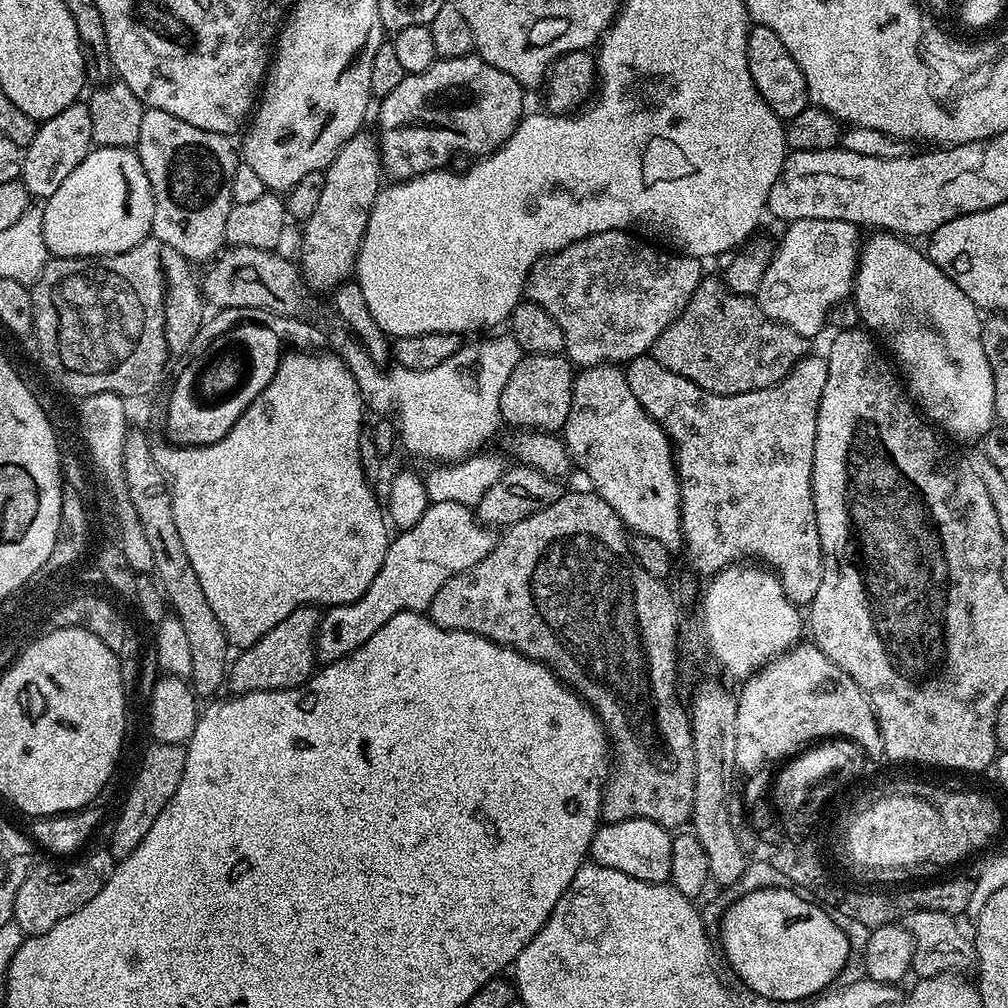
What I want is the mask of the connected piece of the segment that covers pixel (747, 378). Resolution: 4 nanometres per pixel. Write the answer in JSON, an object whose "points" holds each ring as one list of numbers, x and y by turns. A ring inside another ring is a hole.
{"points":[[701,279,694,290,688,305,676,315,675,320,658,334,652,343,651,356,666,370,674,370,674,374,682,374,690,382,702,386,702,390,710,390,714,394,733,396,746,394,754,390,762,390,774,386,795,366,802,357,809,355,809,337,790,330,786,325,771,320,752,296,743,296,732,292,723,279]]}

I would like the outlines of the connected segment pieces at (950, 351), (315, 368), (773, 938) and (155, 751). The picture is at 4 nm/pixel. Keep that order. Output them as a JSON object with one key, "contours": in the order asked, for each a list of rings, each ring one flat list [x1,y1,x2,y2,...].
{"contours":[[[883,230,873,231,869,236,872,237,863,241,860,250,854,285,854,299,863,327,892,347,891,355,900,359,898,368,906,381,908,395,933,425,941,429,944,427,960,440,979,441,994,427,996,416,992,371,980,333,981,313,976,304,970,302,970,298,966,298,966,294,962,294,962,290,958,290,958,286,954,286,954,282,946,278,946,274,942,274,942,270,938,270,938,266,934,266,921,249,919,252,912,245,915,243]],[[293,351,285,355,280,361,278,370,272,381,254,398,254,402,232,424,232,429,225,432,220,440,213,440,210,444,183,446,175,448,172,444,159,444,153,447,154,462,170,478,172,489,172,505,174,506,174,522,178,526,178,535,182,537,182,546,186,546,186,555,190,557,190,566,194,566,194,574,198,574,198,582,202,582,202,594,210,601,214,614,218,614,218,622,222,630,228,635,229,645,243,650,250,647,262,634,266,634,286,614,298,610,302,606,335,606,337,604,352,604,374,582,378,570,388,553,390,535,388,536,389,521,386,519,385,509,376,501,372,493,369,477,364,475,364,468,360,464,360,437,364,424,365,397,358,390,358,382,352,377,352,371,344,365,339,355,309,354]],[[783,887,756,888,738,897,724,912,720,940,724,943,724,956,729,966,736,971,735,979,739,983,771,1000,807,1001,823,993,831,985,828,983,847,966,850,957,848,939,844,931,833,922,831,915,816,905,819,903,791,887]],[[153,743,151,747,145,750,144,757,140,760,140,769,132,780,132,789,129,790,128,797,125,798,124,805,121,806,120,813,112,824,112,837,109,838,106,848,116,862,126,859,130,854,134,854,134,850,138,850,138,842,146,838,150,826,154,826,158,814,162,814,166,802,174,798,174,790,178,790,178,782,182,782,184,777,186,770,184,744]]]}

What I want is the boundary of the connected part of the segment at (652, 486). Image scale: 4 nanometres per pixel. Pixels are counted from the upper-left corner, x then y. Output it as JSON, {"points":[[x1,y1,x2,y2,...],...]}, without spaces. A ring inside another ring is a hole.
{"points":[[595,364,589,368,580,368,575,373,572,382,572,409,564,423,562,439,564,445,568,447,571,463,575,467,577,464,588,475,589,482,593,484,589,485,594,489,597,496,601,496,612,507,614,514,618,514,618,518,624,523,625,529,631,530,638,536,658,538,658,542,662,542,662,546,666,546,666,550,673,554,679,553,683,549,684,531,682,530,682,510,680,509,680,478,676,471,676,457,672,442,664,433,662,425,647,412,642,406,642,402,638,402,638,398,634,398,634,390,630,390,630,386,626,382,623,367,614,364]]}

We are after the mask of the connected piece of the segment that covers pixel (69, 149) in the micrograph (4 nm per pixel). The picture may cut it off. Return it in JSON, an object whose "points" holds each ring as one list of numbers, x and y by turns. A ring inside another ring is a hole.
{"points":[[77,102,66,106,62,114,54,114,54,118,43,121,36,129,34,142,30,142,24,149,22,179,29,197,52,196,54,190,62,186,63,180,78,167,78,162,82,162,82,158,86,158,93,147,90,110,87,103]]}

